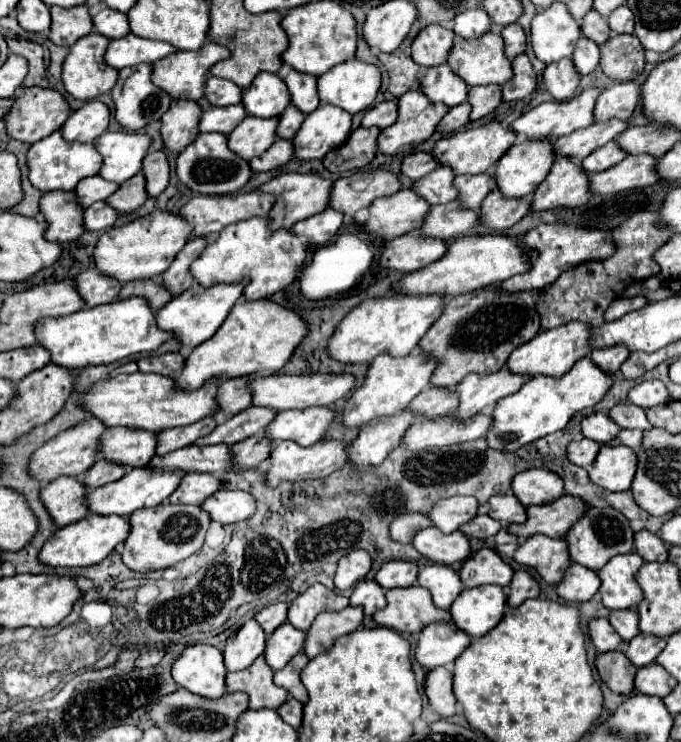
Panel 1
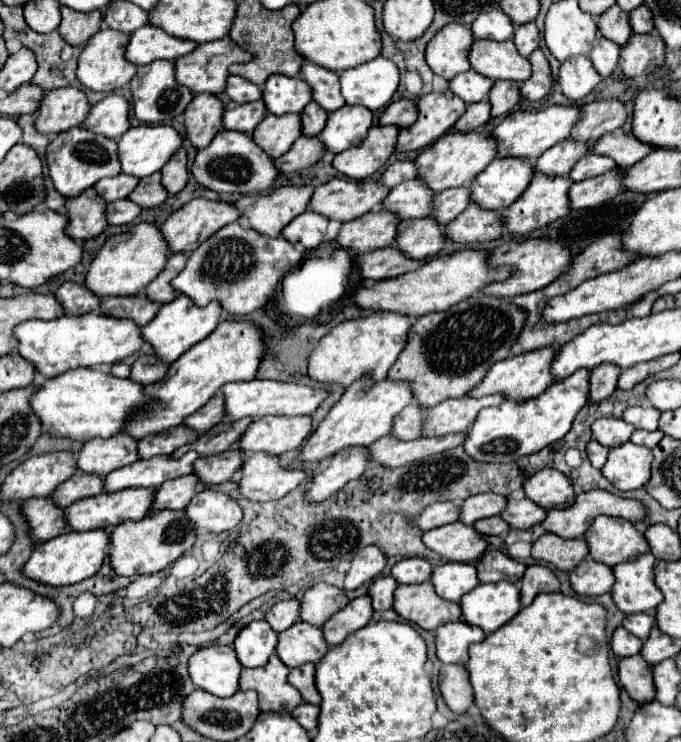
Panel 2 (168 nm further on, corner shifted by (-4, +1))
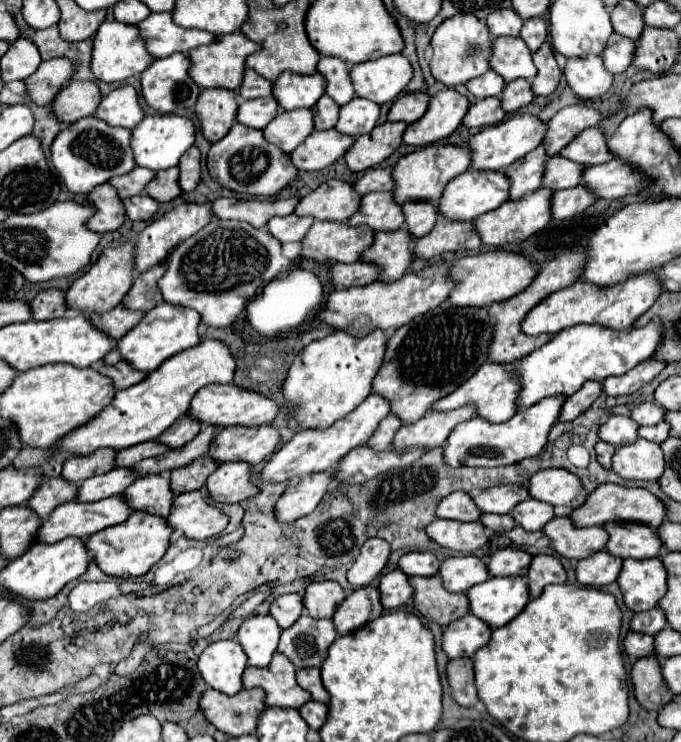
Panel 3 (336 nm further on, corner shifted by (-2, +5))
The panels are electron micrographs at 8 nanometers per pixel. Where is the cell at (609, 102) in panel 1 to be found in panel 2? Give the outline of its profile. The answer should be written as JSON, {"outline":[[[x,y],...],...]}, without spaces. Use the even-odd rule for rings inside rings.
{"outline":[[[615,98],[587,102],[581,104],[581,118],[573,126],[571,138],[579,142],[595,142],[597,138],[601,138],[601,134],[621,128],[625,120],[625,104]]]}

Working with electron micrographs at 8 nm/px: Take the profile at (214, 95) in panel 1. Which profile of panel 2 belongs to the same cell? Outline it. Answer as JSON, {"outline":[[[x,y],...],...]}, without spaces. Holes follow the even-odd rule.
{"outline":[[[231,76],[229,82],[227,82],[227,94],[237,104],[245,104],[245,102],[259,100],[263,90],[259,86],[255,86],[253,82],[249,82],[247,78],[243,78],[243,76]]]}

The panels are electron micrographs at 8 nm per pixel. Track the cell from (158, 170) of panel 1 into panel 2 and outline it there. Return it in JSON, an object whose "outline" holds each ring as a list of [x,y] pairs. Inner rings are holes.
{"outline":[[[181,148],[161,170],[163,176],[163,186],[167,188],[169,194],[177,194],[185,188],[189,174],[187,174],[187,152]]]}

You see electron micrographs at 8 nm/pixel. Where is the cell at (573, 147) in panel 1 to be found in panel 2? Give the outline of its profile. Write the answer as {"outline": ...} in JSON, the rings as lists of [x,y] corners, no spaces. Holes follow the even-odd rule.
{"outline":[[[573,140],[559,142],[557,146],[545,150],[541,158],[537,158],[533,172],[541,172],[545,176],[567,176],[571,166],[589,152],[589,146],[591,144],[573,142]]]}

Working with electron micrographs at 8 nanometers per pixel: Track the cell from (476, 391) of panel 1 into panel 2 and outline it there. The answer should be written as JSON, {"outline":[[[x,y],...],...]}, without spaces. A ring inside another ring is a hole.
{"outline":[[[495,394],[489,398],[463,396],[449,402],[441,402],[441,406],[435,406],[433,410],[425,412],[421,436],[447,436],[465,432],[473,424],[473,418],[477,418],[479,410],[487,406],[497,406],[501,402],[503,398],[497,398]]]}

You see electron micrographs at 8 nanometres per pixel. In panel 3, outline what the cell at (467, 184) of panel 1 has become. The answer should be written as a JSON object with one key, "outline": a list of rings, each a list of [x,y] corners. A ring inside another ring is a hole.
{"outline":[[[415,200],[415,202],[403,204],[403,214],[405,214],[405,228],[411,232],[411,236],[421,238],[421,236],[429,234],[431,228],[435,226],[439,208],[435,202]]]}

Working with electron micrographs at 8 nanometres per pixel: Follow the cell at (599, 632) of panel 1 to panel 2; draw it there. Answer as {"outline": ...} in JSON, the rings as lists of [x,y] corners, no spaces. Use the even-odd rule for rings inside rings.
{"outline":[[[617,628],[611,640],[611,648],[617,656],[635,656],[641,652],[641,646],[643,646],[643,640],[629,634],[625,628]]]}

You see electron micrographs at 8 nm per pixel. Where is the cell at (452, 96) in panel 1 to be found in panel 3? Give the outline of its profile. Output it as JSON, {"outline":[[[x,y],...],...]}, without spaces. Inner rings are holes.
{"outline":[[[489,70],[487,74],[481,74],[479,78],[473,78],[465,86],[475,98],[481,100],[481,98],[489,98],[489,96],[501,96],[501,92],[505,88],[505,80],[499,74],[495,74],[493,70]]]}

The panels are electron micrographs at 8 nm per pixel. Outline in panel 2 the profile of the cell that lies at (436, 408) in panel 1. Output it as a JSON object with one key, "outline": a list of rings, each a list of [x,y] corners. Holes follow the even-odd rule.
{"outline":[[[409,404],[393,418],[391,436],[395,436],[397,440],[415,440],[417,436],[421,436],[423,416],[425,416],[425,410],[417,410],[417,404]]]}

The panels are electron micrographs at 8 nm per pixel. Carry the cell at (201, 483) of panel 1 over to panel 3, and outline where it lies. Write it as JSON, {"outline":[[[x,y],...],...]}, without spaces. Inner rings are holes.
{"outline":[[[151,474],[135,480],[123,492],[123,496],[127,498],[133,510],[167,516],[171,510],[171,502],[177,494],[171,490],[171,480],[167,474]]]}

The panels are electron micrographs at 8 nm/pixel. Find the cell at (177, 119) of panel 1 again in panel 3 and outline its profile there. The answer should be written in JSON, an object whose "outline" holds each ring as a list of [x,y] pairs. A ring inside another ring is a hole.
{"outline":[[[225,88],[201,90],[195,104],[195,114],[201,124],[201,134],[209,142],[217,142],[229,132],[229,128],[235,122],[235,112],[237,112],[235,92]]]}

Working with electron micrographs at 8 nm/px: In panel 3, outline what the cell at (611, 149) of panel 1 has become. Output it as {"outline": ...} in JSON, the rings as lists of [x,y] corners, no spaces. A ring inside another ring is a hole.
{"outline":[[[551,156],[547,160],[547,170],[543,178],[543,186],[551,190],[573,188],[579,184],[579,174],[583,174],[585,166],[575,166],[575,162],[563,156]]]}

